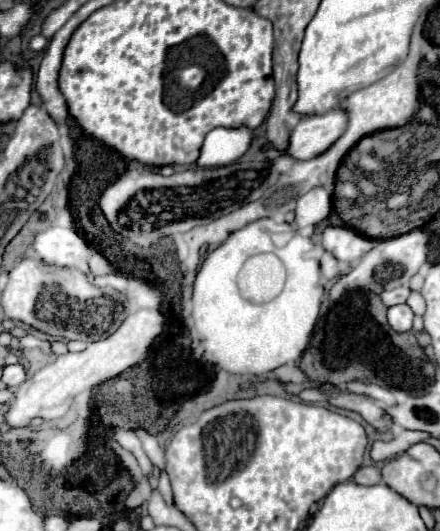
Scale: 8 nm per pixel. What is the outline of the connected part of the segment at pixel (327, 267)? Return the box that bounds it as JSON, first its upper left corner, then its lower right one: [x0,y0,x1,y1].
[321,251,339,279]

